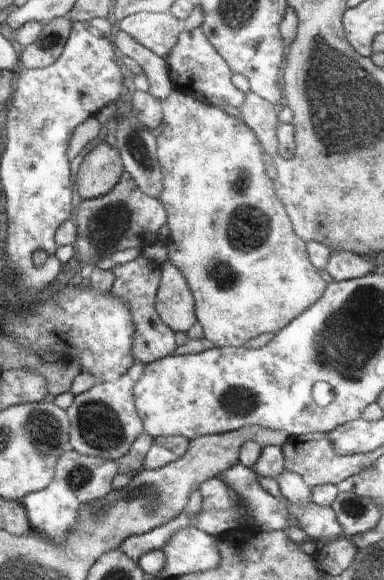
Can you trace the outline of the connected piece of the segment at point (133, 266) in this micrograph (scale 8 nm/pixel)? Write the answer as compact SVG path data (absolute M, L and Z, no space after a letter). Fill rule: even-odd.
M138 255L132 262L116 265L111 270L115 277L111 291L132 311L133 322L136 326L133 335L133 358L136 362L142 362L145 365L172 355L177 350L176 332L162 322L155 310L155 297L161 283L161 274L156 269L157 266L157 264L151 264Z

